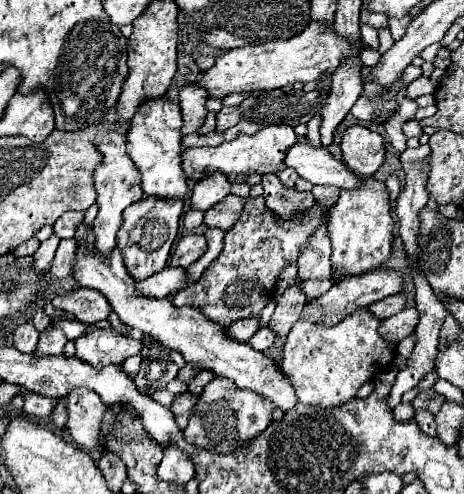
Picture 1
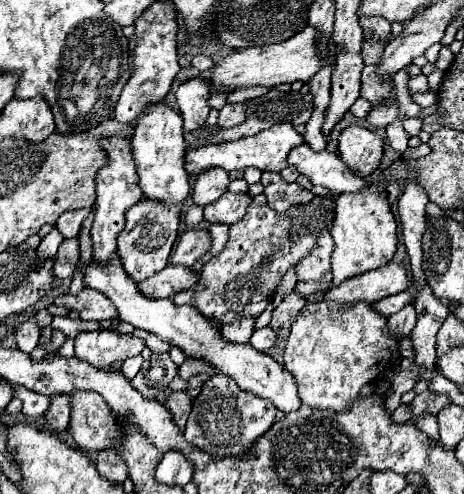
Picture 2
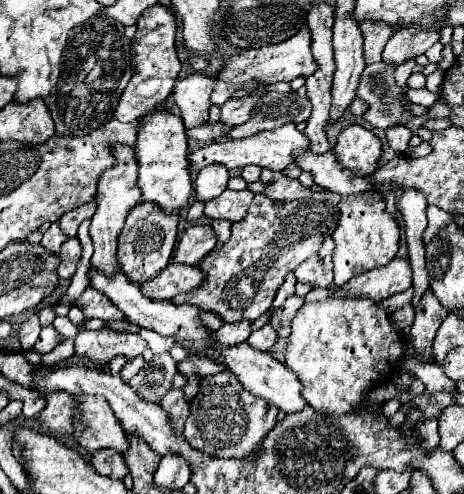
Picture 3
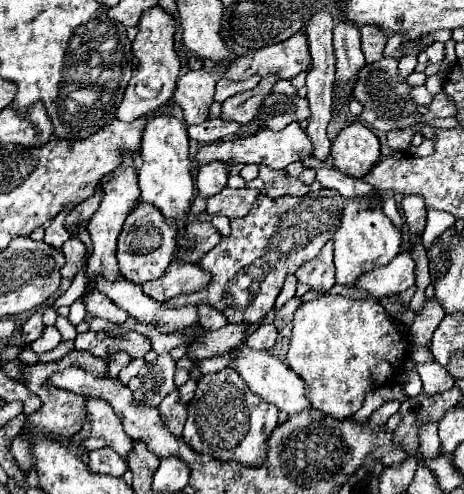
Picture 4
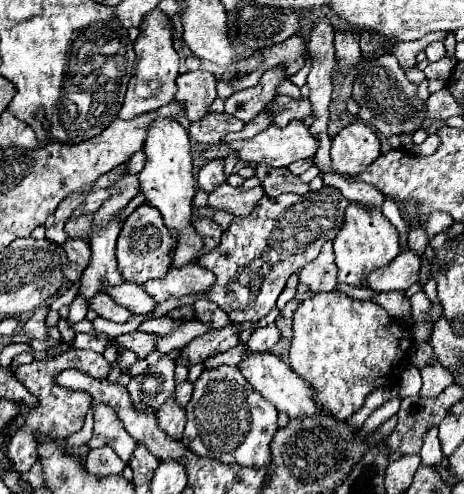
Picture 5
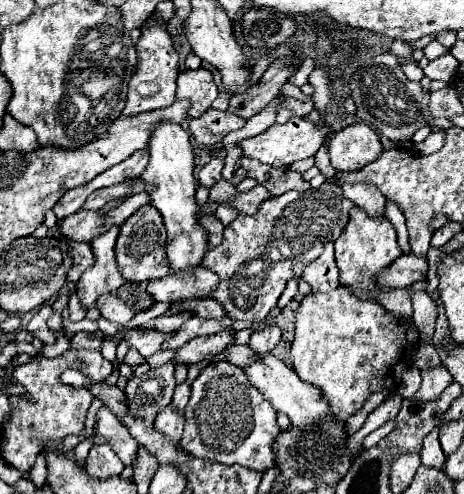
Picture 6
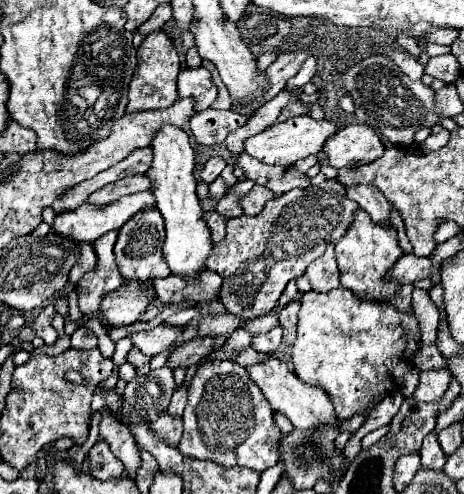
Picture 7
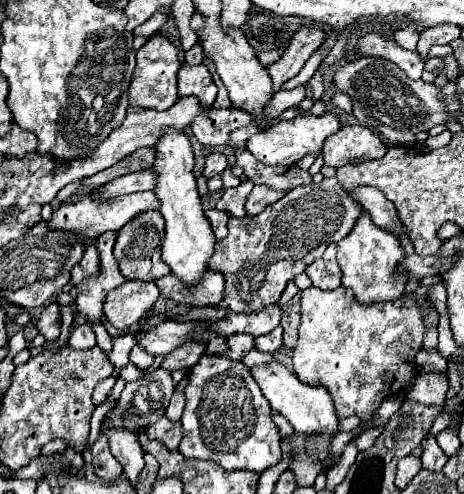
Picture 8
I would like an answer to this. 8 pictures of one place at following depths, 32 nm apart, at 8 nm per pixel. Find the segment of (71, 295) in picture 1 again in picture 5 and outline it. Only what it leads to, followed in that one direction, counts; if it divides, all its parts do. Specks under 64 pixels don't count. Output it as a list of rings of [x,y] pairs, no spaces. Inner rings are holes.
[[[98,292],[90,302],[88,308],[92,308],[100,318],[112,320],[112,322],[126,322],[132,314],[126,308],[120,308],[110,296],[106,296],[104,292]]]

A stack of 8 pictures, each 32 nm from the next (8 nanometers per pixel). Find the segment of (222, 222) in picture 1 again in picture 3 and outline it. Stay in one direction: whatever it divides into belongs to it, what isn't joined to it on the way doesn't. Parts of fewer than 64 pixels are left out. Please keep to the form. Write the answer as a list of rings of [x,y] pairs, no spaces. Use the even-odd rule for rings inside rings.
[[[224,190],[216,200],[210,200],[204,208],[204,214],[208,218],[222,218],[228,222],[238,222],[242,216],[246,216],[248,206],[252,204],[254,194],[250,190]]]

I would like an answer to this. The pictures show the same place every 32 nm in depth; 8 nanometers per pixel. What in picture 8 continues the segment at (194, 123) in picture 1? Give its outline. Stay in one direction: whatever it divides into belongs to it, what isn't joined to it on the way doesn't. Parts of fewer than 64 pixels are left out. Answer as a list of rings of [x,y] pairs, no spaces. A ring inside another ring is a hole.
[[[182,66],[178,72],[178,94],[196,96],[200,106],[210,106],[216,100],[216,84],[206,66]]]

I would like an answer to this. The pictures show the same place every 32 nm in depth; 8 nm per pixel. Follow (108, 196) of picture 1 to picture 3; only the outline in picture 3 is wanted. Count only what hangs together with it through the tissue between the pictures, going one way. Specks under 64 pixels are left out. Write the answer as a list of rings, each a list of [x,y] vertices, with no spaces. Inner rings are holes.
[[[114,144],[112,146],[112,156],[116,158],[116,164],[108,168],[108,172],[102,172],[98,178],[98,208],[92,216],[92,226],[90,226],[90,236],[94,242],[94,256],[90,260],[92,268],[108,272],[116,272],[116,238],[120,230],[124,228],[126,214],[132,206],[136,206],[142,200],[142,192],[138,188],[138,176],[136,176],[136,158],[134,152],[128,144]]]

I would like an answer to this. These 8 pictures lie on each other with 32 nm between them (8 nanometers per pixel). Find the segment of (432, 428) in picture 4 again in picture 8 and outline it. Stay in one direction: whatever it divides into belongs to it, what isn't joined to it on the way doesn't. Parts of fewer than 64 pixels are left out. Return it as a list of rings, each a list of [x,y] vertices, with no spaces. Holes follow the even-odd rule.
[[[434,436],[424,438],[424,442],[422,442],[422,468],[432,470],[432,472],[434,470],[442,472],[446,460],[448,460],[448,456],[444,456],[442,448],[436,444],[436,438]]]

